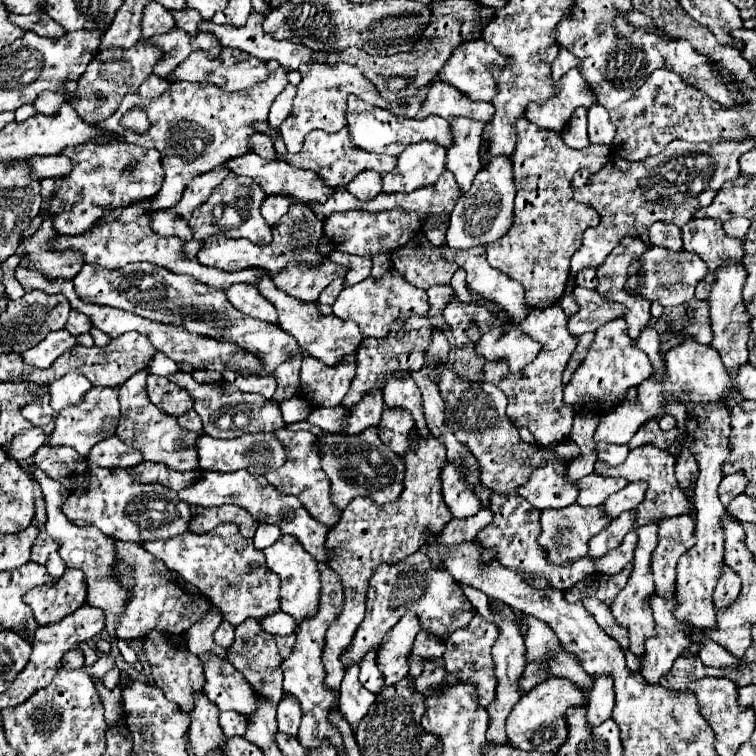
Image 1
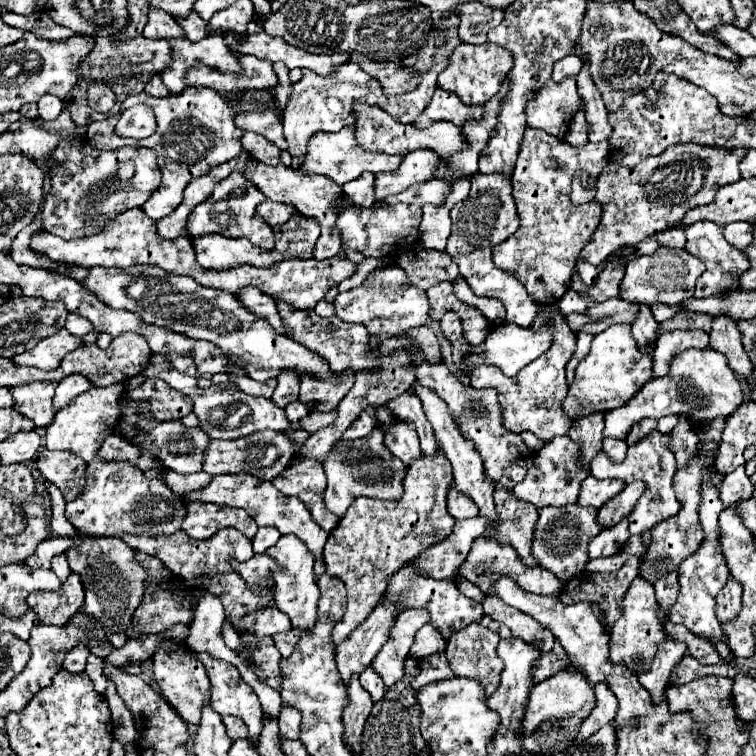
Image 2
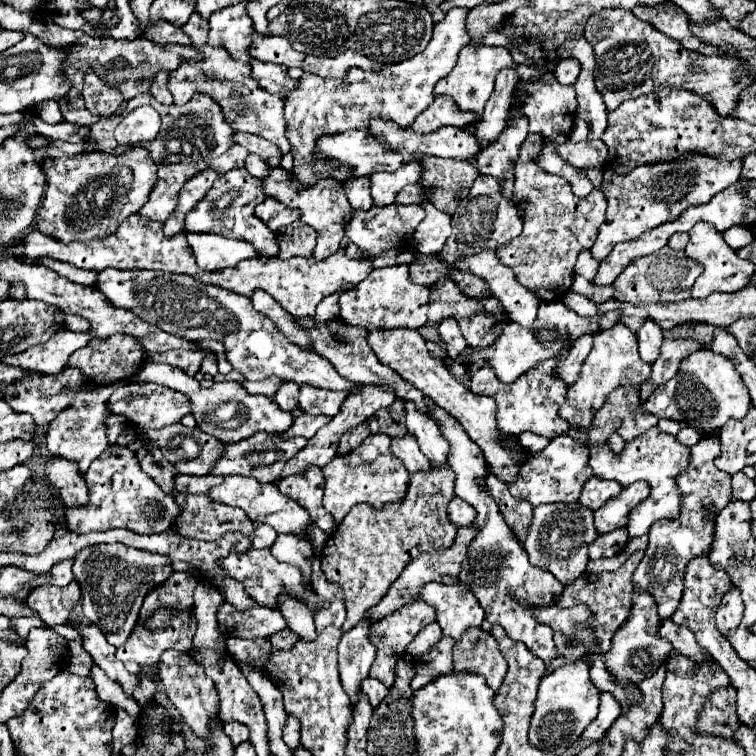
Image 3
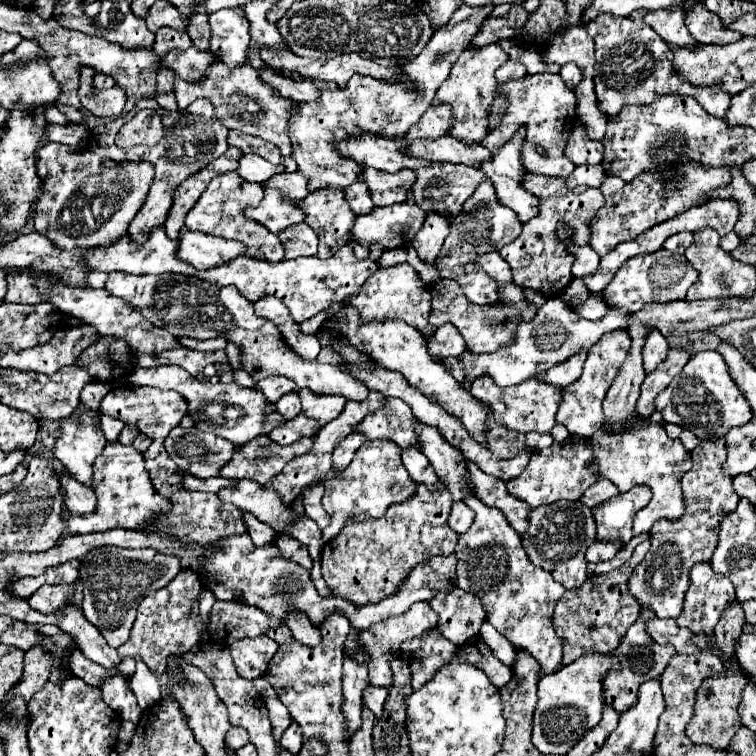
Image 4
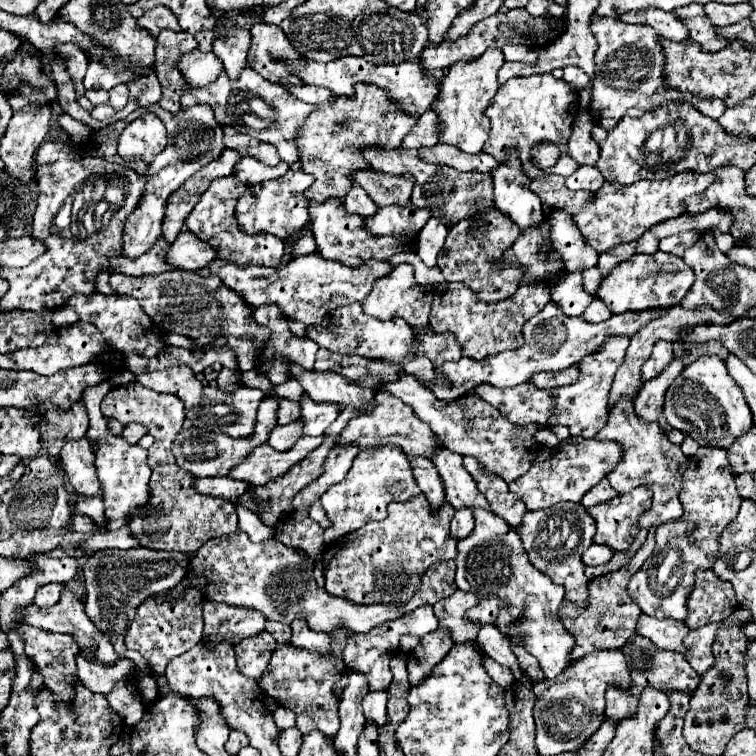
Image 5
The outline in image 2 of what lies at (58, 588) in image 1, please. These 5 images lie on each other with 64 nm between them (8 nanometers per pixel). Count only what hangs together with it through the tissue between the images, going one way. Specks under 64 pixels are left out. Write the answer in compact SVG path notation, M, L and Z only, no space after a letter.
M70 574L60 590L56 592L30 592L28 594L28 606L38 614L42 624L66 624L72 614L76 614L84 606L84 586L78 574Z

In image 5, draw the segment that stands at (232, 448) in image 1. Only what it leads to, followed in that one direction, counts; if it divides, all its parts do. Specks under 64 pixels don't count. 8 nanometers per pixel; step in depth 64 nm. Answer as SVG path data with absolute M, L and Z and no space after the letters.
M302 436L286 452L278 452L270 444L264 442L264 444L256 446L238 466L234 466L228 472L228 476L236 478L236 480L244 480L252 486L262 486L262 484L274 480L276 476L284 474L292 464L296 464L304 456L308 456L308 452L312 452L320 444L320 440L322 440L322 436L320 438Z

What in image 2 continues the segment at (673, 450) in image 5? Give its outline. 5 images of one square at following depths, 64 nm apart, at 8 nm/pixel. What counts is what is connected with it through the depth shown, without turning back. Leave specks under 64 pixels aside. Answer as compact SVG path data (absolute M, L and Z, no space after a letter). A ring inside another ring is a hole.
M654 430L652 434L648 434L644 440L640 440L636 446L628 448L628 454L624 458L624 462L614 464L612 460L608 460L608 456L604 456L602 452L598 452L598 456L592 460L590 464L590 474L594 478L620 478L626 484L630 484L632 480L644 480L646 482L646 492L640 498L640 504L630 512L630 534L641 535L642 530L653 528L656 524L663 520L675 516L682 508L682 504L676 498L676 492L672 488L672 478L676 474L676 458L672 454L672 450L668 448L668 436L660 434L658 430ZM640 512L642 512L642 522L640 522Z

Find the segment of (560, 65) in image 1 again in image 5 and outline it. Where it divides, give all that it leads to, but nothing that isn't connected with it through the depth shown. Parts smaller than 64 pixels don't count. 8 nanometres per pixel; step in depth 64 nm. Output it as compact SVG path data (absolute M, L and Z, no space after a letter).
M566 66L564 68L564 80L570 84L570 88L572 90L580 90L584 84L588 84L588 76L580 70L580 68L576 68L576 66Z

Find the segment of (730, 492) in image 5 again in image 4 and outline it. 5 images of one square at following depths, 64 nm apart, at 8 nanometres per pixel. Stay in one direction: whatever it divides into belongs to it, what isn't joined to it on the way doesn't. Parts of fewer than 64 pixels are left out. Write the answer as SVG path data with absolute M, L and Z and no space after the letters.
M704 440L692 450L692 468L680 480L686 510L678 520L660 520L652 526L652 546L628 580L632 596L646 608L652 608L658 618L676 618L680 614L692 564L710 562L718 542L720 516L736 510L740 498L732 488L732 478L720 468L724 460L726 448L720 440Z

